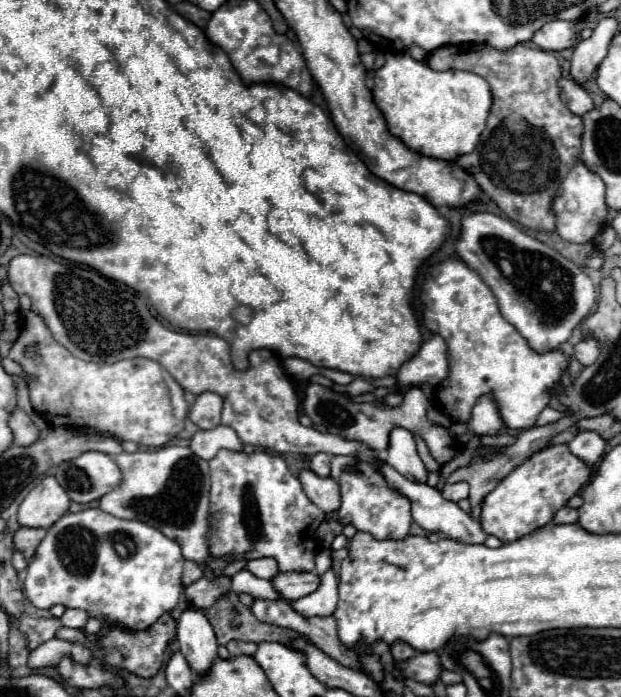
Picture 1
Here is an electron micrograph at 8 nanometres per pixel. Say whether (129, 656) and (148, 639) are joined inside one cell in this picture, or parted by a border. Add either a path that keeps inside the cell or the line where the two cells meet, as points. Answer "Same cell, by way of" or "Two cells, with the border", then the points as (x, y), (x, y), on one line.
Same cell, by way of (136, 644)

